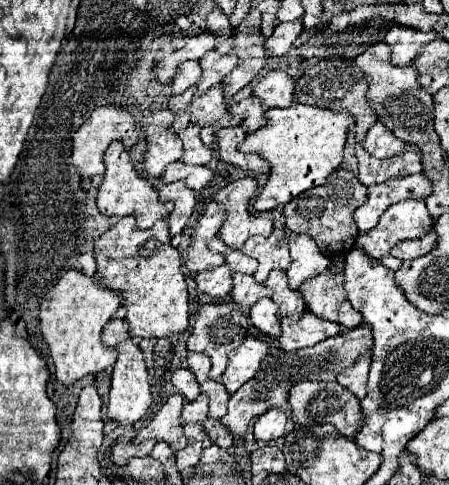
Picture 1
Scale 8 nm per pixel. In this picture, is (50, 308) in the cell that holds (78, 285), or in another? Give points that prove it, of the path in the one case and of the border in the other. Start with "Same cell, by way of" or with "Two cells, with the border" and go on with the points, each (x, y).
Same cell, by way of (65, 300)

